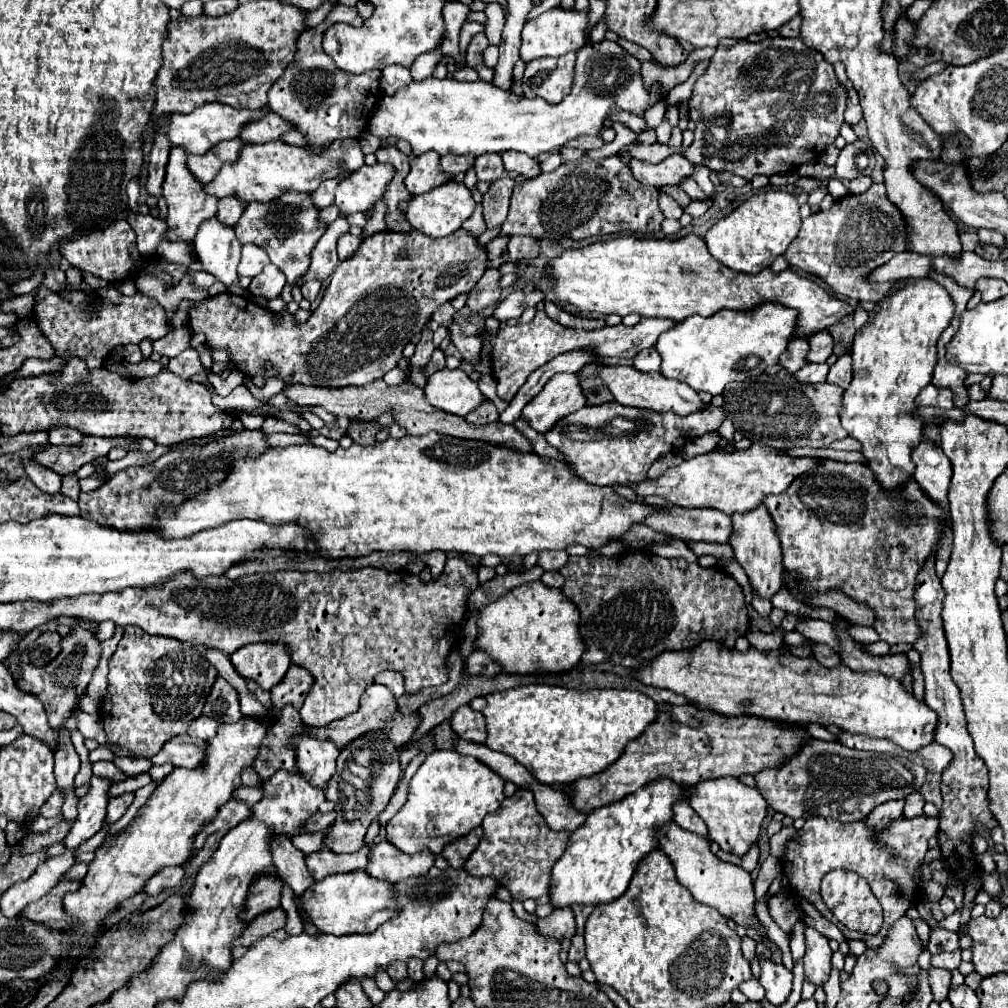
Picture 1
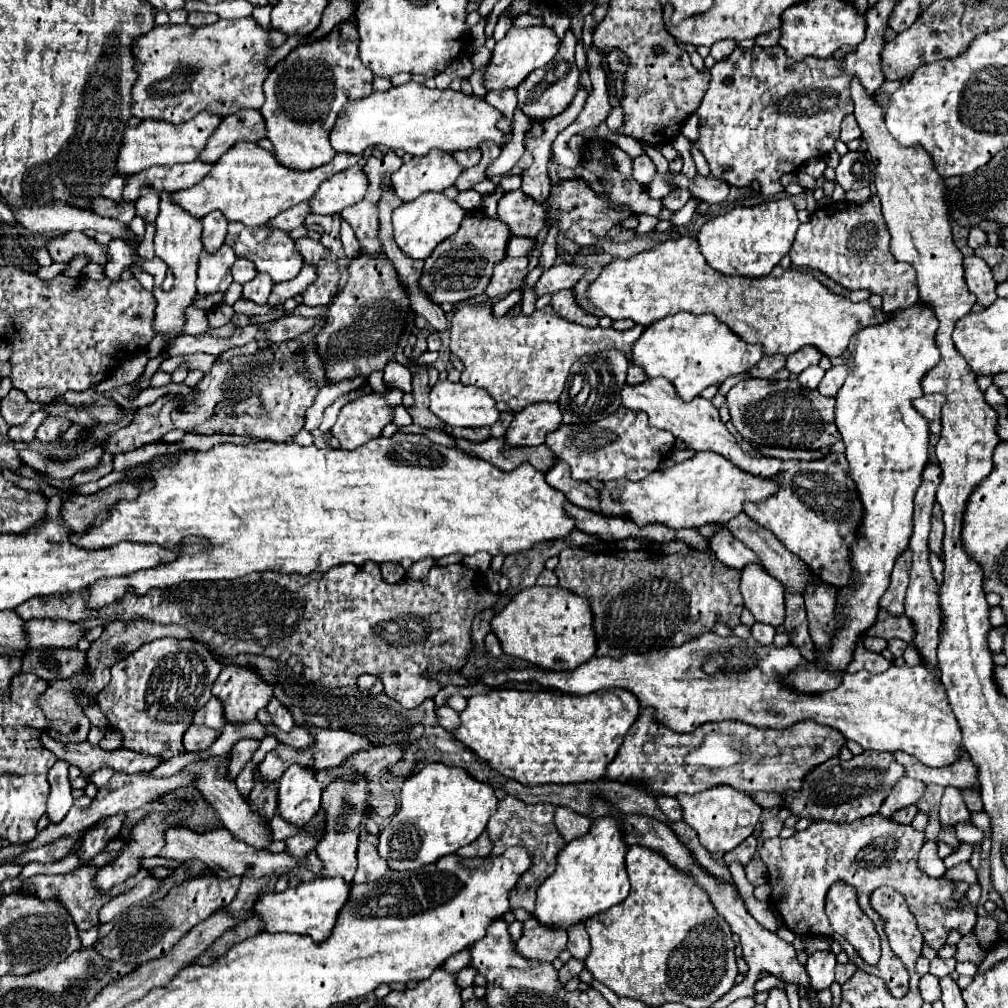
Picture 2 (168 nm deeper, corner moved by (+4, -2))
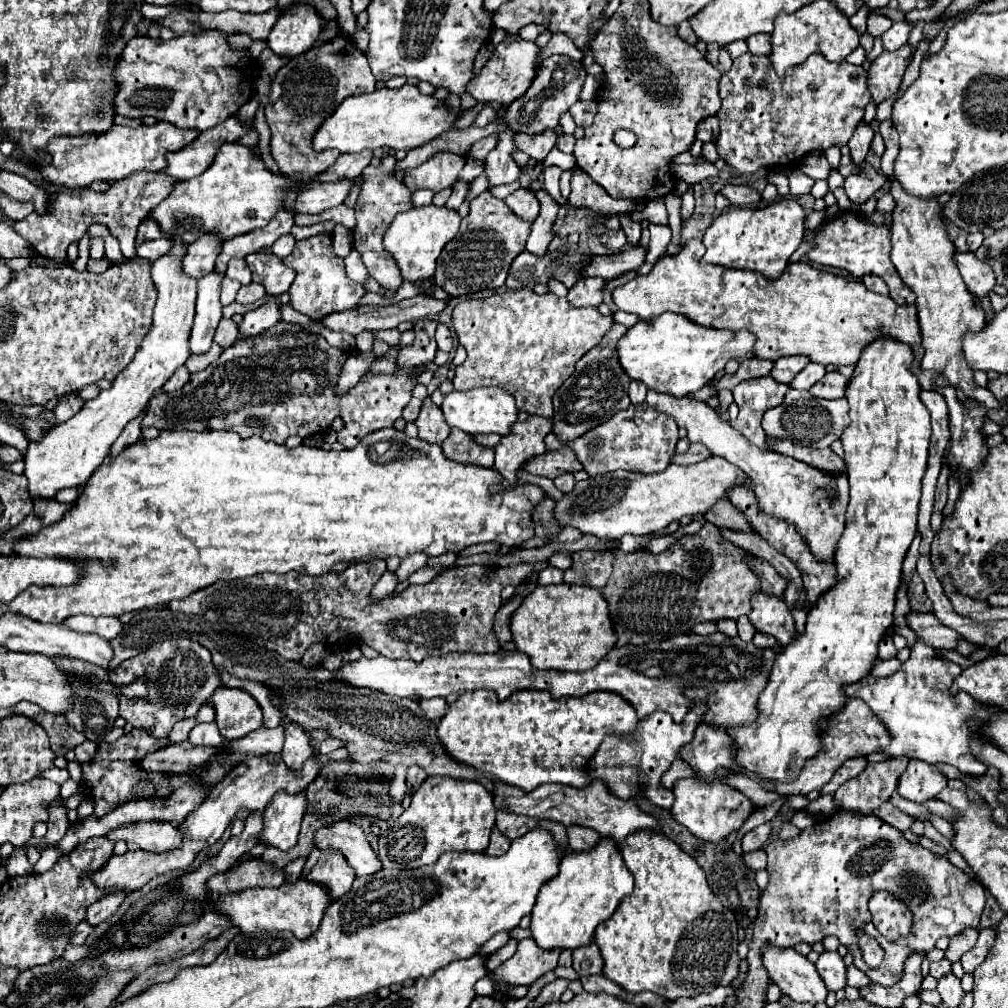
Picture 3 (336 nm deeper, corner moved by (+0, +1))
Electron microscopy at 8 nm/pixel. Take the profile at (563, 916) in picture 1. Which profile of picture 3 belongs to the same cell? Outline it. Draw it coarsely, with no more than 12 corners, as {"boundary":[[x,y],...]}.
{"boundary":[[531,938],[493,976],[529,986],[557,966],[561,950]]}

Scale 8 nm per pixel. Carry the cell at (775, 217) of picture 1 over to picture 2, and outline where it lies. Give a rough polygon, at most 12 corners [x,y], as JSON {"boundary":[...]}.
{"boundary":[[789,199],[735,207],[699,235],[723,275],[763,277],[799,227]]}

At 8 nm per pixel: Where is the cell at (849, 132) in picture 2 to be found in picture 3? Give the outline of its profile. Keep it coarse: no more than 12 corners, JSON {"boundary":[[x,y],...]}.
{"boundary":[[859,122],[851,140],[855,164],[865,160],[873,140],[871,124]]}

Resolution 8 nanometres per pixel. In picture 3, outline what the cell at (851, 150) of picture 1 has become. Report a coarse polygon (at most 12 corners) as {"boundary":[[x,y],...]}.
{"boundary":[[869,162],[847,176],[843,188],[855,204],[869,200],[885,182]]}

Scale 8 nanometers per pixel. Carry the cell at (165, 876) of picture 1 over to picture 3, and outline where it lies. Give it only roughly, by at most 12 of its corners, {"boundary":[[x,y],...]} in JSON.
{"boundary":[[125,892],[103,896],[85,920],[99,926],[117,912]]}

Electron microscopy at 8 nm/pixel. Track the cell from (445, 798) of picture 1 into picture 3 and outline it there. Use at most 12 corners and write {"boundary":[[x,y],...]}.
{"boundary":[[425,780],[379,836],[383,868],[483,852],[495,824],[479,782]]}

